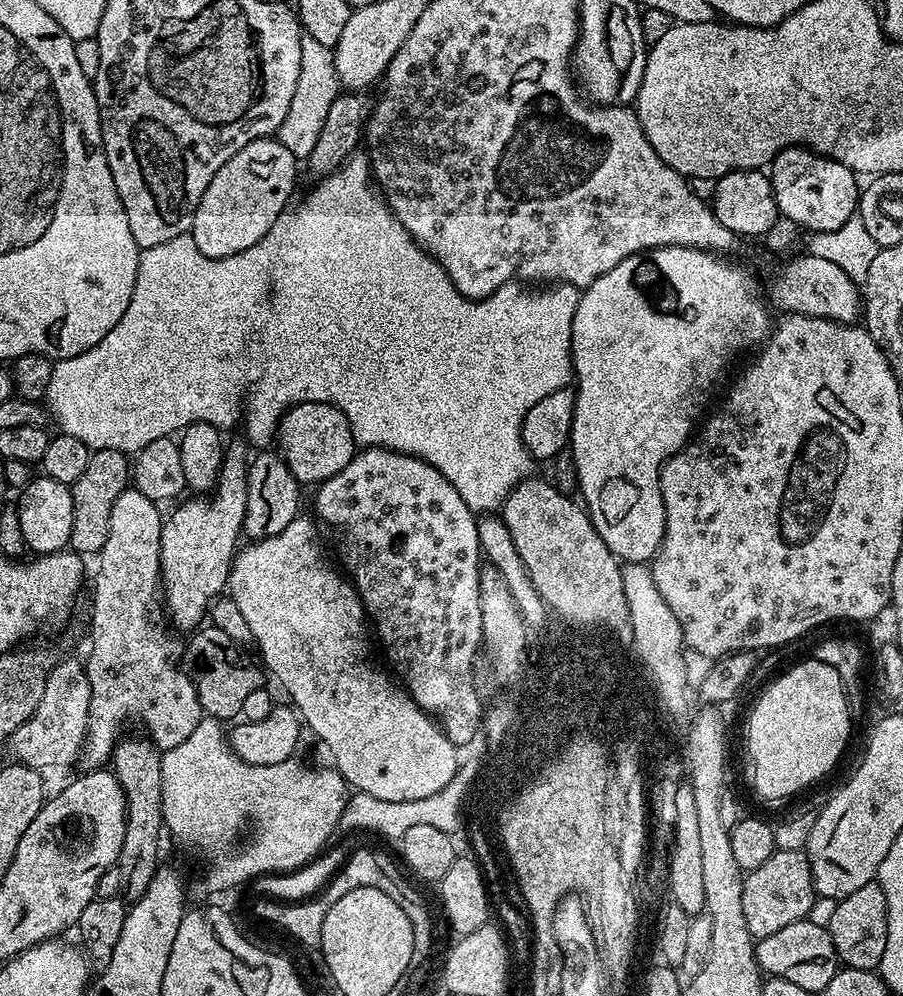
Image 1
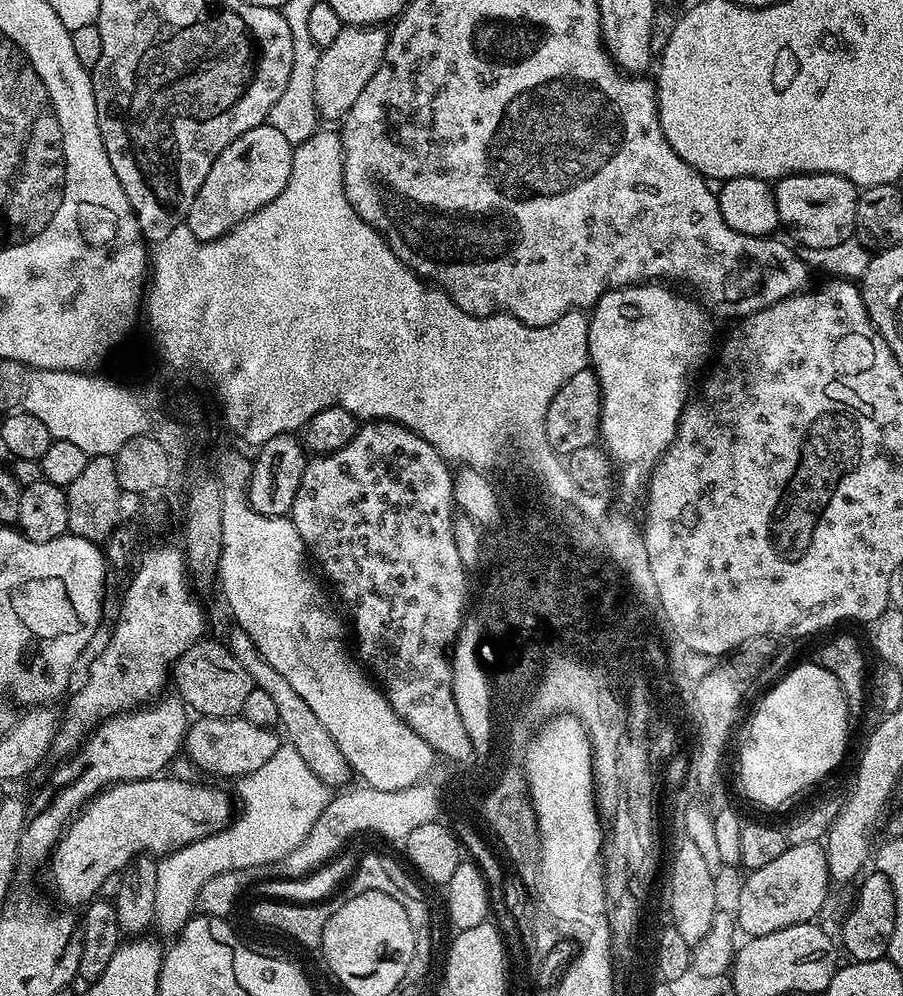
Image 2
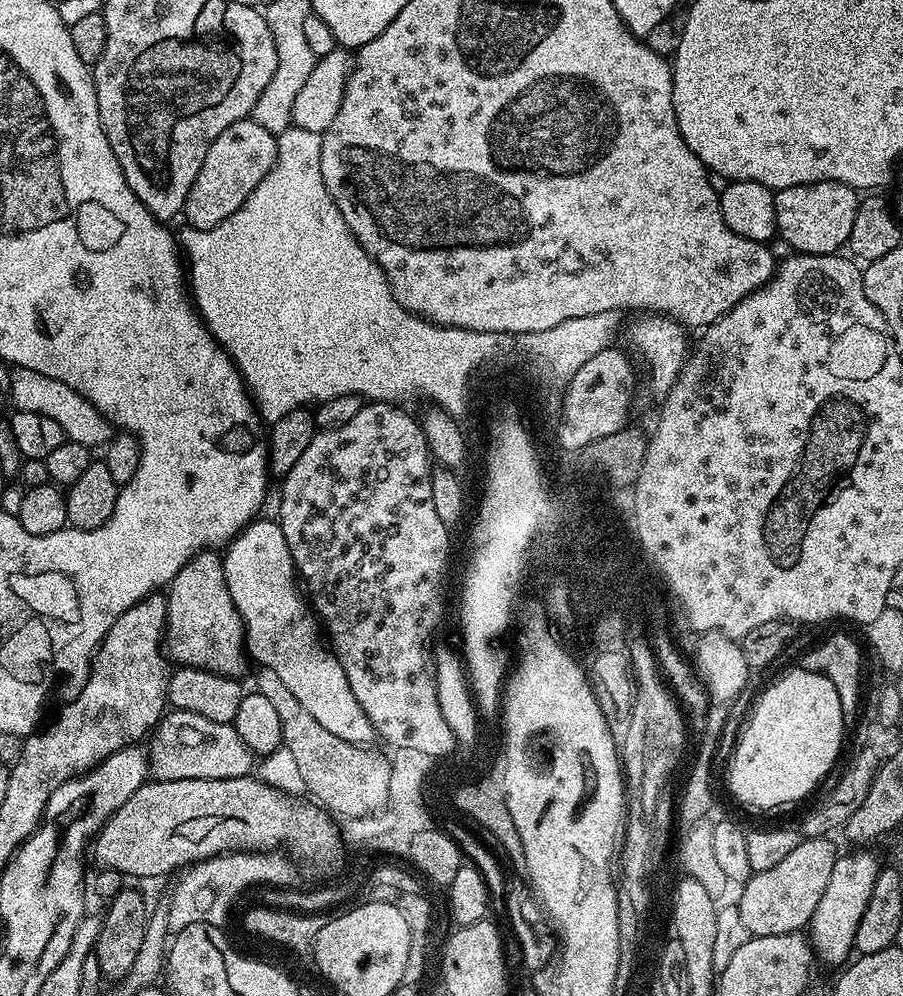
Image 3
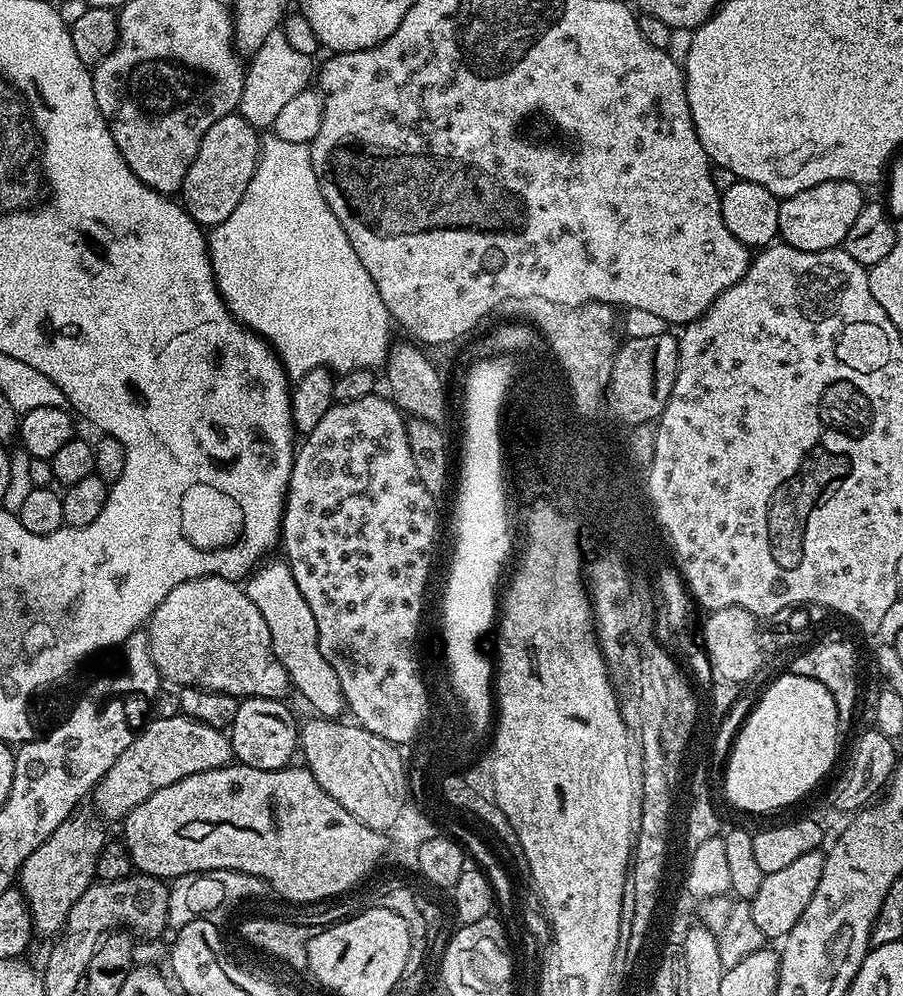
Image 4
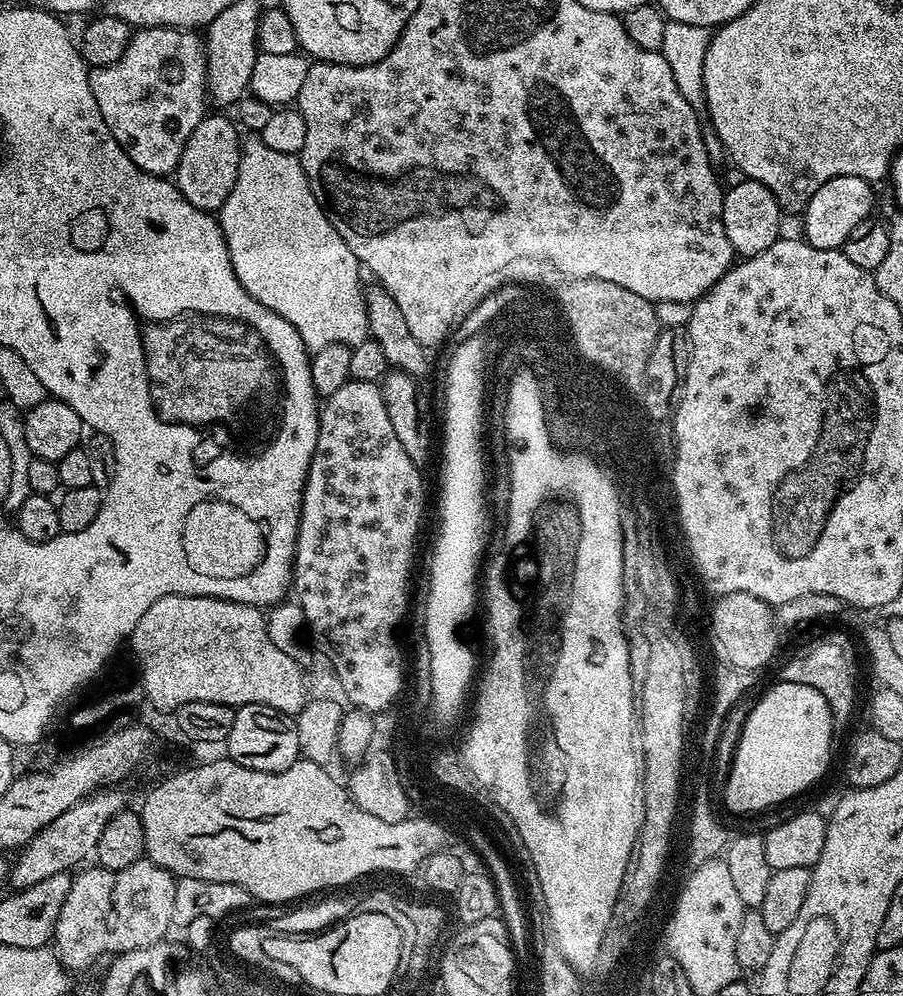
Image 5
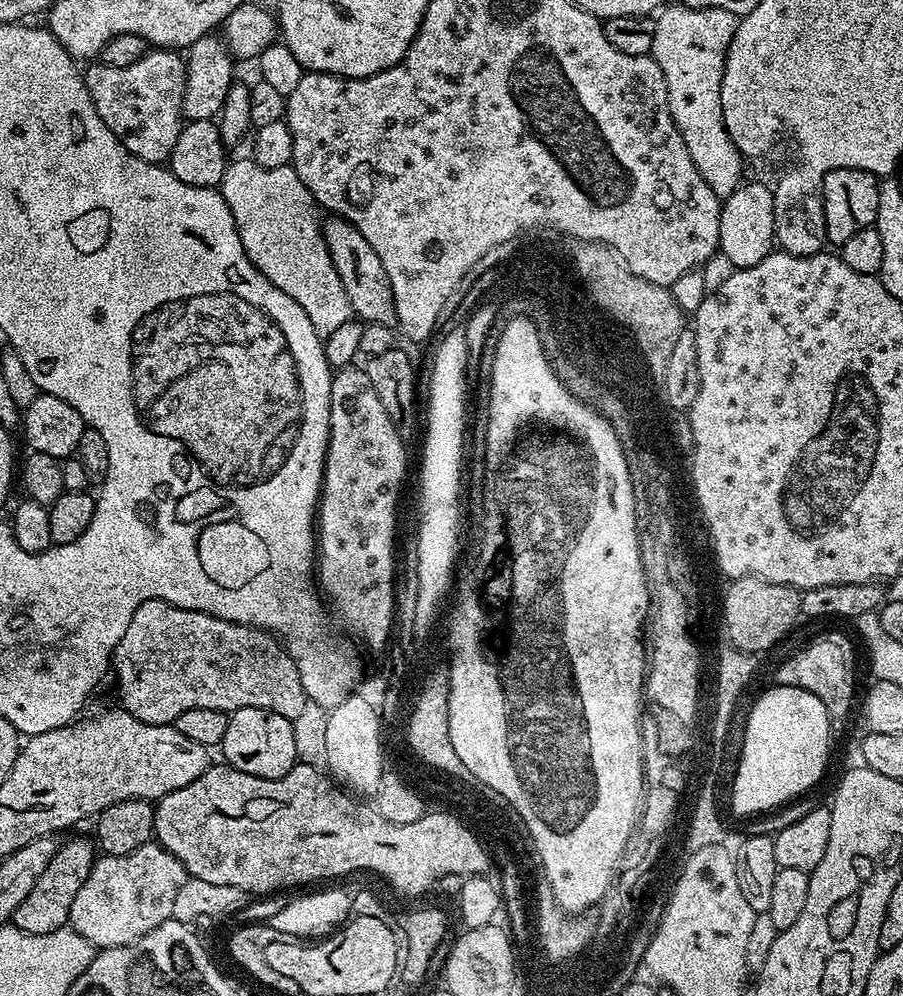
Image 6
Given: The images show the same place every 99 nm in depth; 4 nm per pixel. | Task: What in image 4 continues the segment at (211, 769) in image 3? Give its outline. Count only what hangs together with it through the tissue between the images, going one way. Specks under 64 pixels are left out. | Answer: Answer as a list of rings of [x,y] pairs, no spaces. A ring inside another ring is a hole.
[[[183,714],[149,719],[134,742],[115,759],[110,770],[92,791],[94,809],[105,821],[121,821],[134,806],[146,802],[150,794],[170,786],[190,774],[202,774],[211,768],[225,768],[233,763],[232,742],[227,731],[206,726]]]

